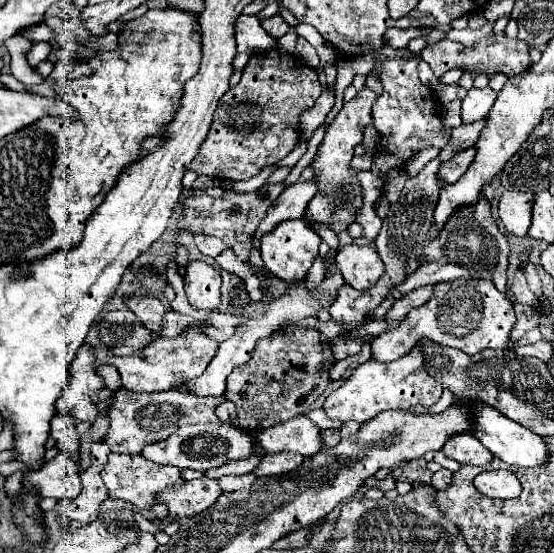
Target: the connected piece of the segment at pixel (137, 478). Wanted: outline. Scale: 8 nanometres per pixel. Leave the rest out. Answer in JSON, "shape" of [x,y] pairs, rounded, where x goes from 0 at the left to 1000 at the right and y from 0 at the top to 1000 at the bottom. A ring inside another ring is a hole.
{"shape":[[[197,821],[197,832],[193,832],[193,839],[190,839],[186,854],[182,854],[182,864],[186,864],[190,879],[193,879],[197,901],[226,904],[226,908],[240,911],[244,919],[258,922],[258,919],[269,919],[269,915],[276,915],[283,908],[287,890],[312,879],[327,864],[327,846],[265,835],[255,821],[244,821],[244,825]]]}

